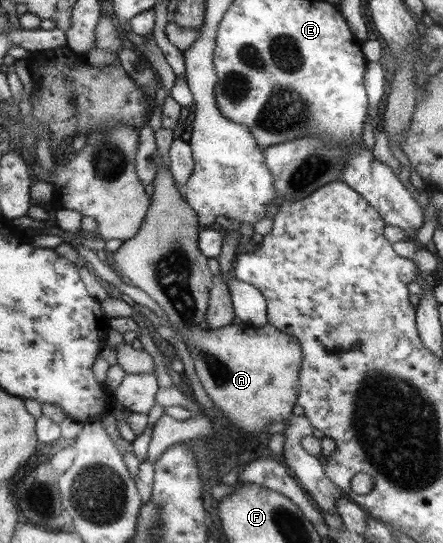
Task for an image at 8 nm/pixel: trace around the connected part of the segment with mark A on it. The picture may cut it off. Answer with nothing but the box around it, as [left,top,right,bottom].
[109,149,301,434]

